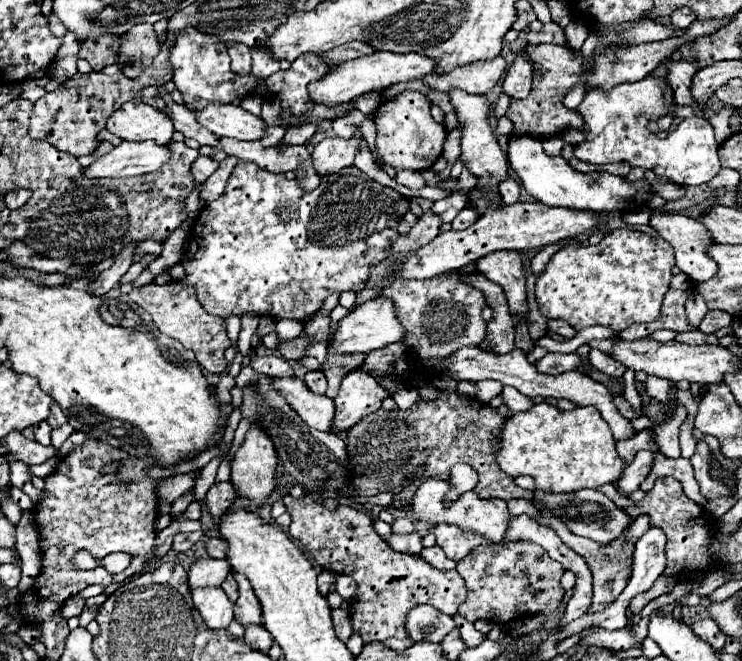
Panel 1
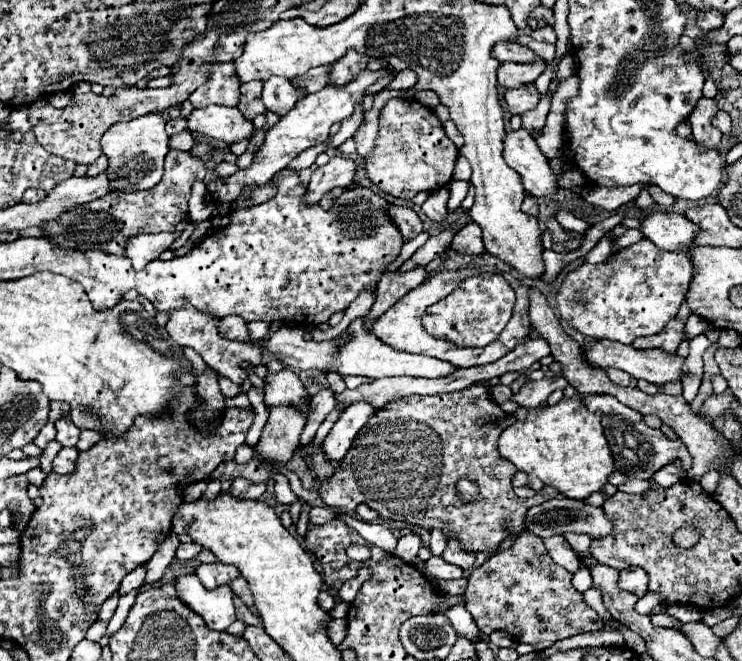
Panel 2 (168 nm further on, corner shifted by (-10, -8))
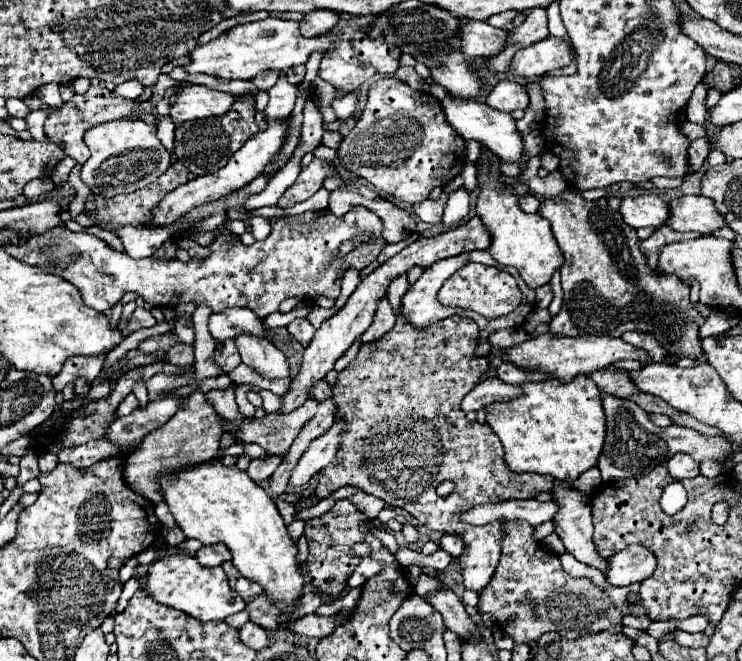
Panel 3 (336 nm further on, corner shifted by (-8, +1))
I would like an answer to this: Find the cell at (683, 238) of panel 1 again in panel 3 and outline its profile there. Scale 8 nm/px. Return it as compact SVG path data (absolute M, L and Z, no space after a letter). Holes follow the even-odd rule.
M656 194L628 196L622 200L620 214L632 228L660 228L670 218L668 204Z

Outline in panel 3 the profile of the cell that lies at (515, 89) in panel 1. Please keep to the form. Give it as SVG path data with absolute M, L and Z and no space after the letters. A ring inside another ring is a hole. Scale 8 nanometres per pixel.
M500 80L486 102L502 112L514 112L514 110L526 110L528 106L528 92L522 84L512 82L512 80Z

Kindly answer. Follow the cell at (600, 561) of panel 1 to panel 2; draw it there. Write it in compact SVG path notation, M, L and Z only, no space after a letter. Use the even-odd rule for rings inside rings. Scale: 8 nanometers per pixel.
M638 566L621 570L618 587L634 593L638 597L644 597L648 591L648 575L644 569Z

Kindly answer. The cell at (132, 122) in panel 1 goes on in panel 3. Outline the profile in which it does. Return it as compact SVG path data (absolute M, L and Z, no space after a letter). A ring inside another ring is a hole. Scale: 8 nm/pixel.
M120 118L120 120L114 120L114 122L102 122L102 124L90 128L84 134L84 142L86 142L86 146L90 148L92 154L86 160L86 164L82 166L82 174L80 176L90 186L92 194L102 194L102 196L110 198L110 196L116 196L116 194L134 192L134 190L144 188L150 182L154 182L170 166L170 152L158 140L158 136L156 136L156 124L146 124L144 120Z

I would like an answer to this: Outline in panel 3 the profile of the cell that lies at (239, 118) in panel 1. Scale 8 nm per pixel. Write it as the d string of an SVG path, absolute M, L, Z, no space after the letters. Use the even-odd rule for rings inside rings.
M178 82L182 92L178 94L176 104L170 110L170 116L176 124L198 118L222 116L234 104L234 96L226 92L218 92L206 86L196 86L188 82Z

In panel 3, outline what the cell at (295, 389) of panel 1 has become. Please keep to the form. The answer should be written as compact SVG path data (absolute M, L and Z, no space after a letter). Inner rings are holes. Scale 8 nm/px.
M240 334L236 340L242 362L256 370L266 380L290 378L290 364L286 356L274 346L272 340Z

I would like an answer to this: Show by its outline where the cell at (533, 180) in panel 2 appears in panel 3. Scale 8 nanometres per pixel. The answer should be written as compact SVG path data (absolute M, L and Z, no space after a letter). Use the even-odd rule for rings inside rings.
M446 96L442 100L442 108L446 114L446 120L450 122L450 126L464 138L464 140L476 140L482 142L484 146L488 146L494 154L498 154L504 162L516 162L520 166L520 172L526 170L528 160L524 158L524 140L520 130L516 128L516 120L508 114L508 112L500 112L490 108L484 102L478 100L468 100L468 102L458 102L452 96Z

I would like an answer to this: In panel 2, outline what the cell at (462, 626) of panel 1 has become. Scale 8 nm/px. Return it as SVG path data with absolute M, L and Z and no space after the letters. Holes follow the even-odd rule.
M458 603L458 605L452 605L452 607L448 607L448 611L444 611L444 615L446 615L448 621L452 623L452 627L454 627L460 635L464 635L466 639L474 641L476 637L480 637L478 627L476 627L472 615L468 615L468 611L466 611L464 605L460 605L460 603Z

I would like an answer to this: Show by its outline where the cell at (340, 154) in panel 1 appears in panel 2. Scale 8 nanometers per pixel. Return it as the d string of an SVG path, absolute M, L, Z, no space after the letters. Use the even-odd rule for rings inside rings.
M332 157L326 165L318 167L312 173L312 179L308 183L304 203L316 205L324 193L328 193L334 187L350 187L354 181L356 163L352 159L336 159Z

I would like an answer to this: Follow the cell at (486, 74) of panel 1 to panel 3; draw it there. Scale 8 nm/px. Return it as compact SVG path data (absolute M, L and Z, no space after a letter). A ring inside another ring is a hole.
M548 36L546 40L534 44L534 46L518 50L514 54L514 58L510 60L508 72L512 76L532 80L536 76L540 78L542 74L568 66L570 60L572 60L572 46L562 42L560 38Z

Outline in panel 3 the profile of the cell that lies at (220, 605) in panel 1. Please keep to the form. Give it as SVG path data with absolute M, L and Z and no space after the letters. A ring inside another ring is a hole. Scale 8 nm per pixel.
M172 554L152 562L148 568L148 584L144 590L156 602L174 606L176 610L182 610L202 622L224 620L226 616L240 612L246 606L246 602L236 594L236 590L230 588L228 578L220 566L204 568L198 564L194 556L186 556L186 554Z

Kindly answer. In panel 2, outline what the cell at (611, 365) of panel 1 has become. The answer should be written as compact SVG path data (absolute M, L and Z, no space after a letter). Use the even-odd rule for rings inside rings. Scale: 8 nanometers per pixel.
M608 369L606 373L608 373L610 381L616 383L616 385L622 385L622 387L636 387L636 379L630 377L628 373L620 371L620 369Z

